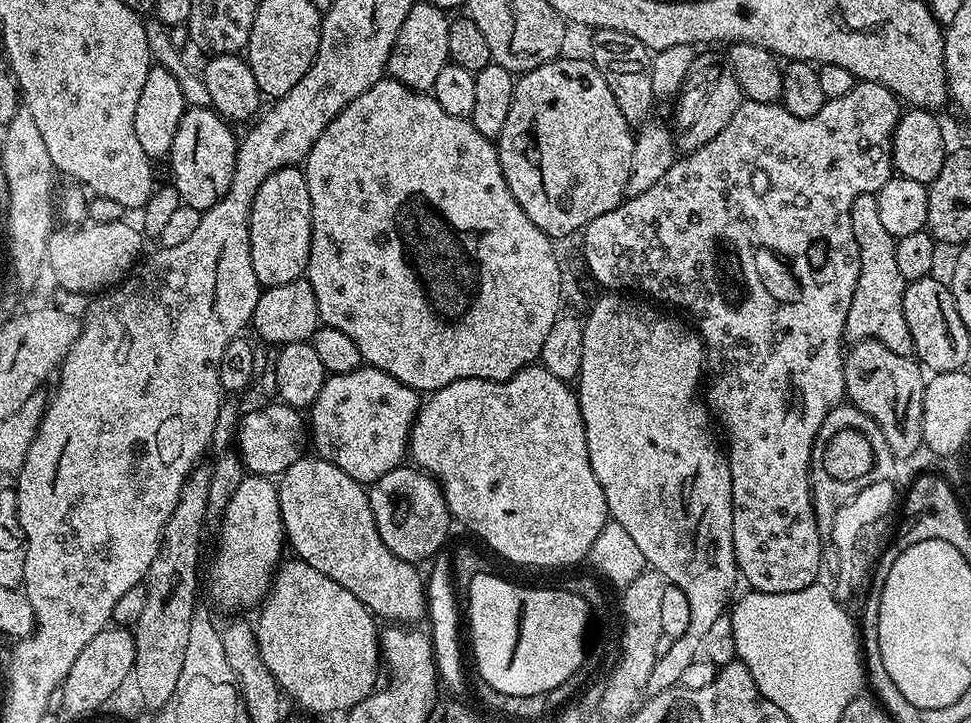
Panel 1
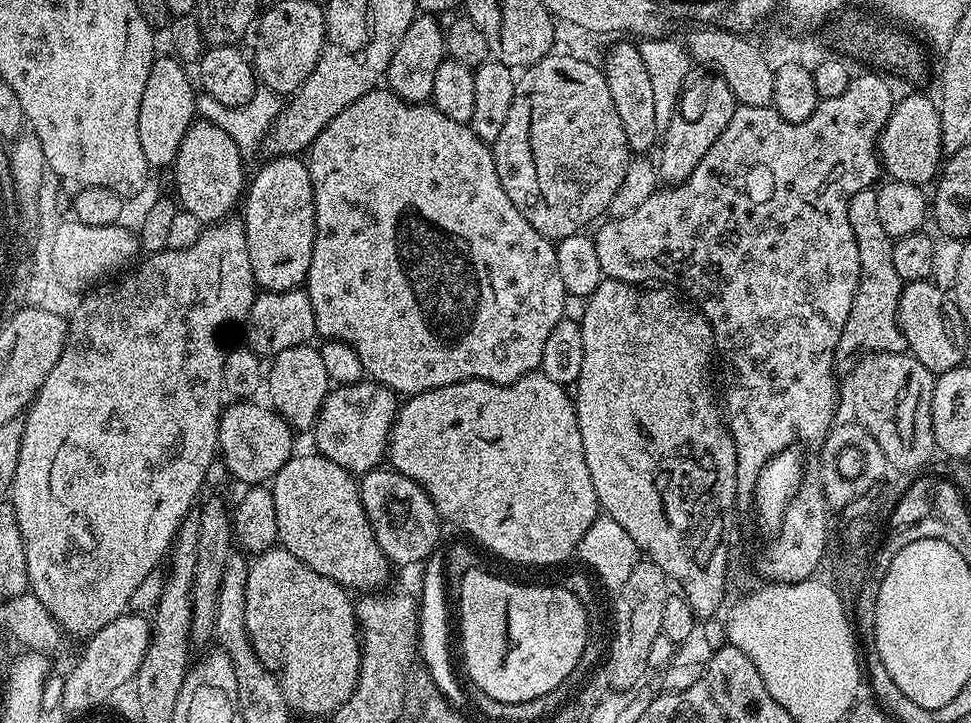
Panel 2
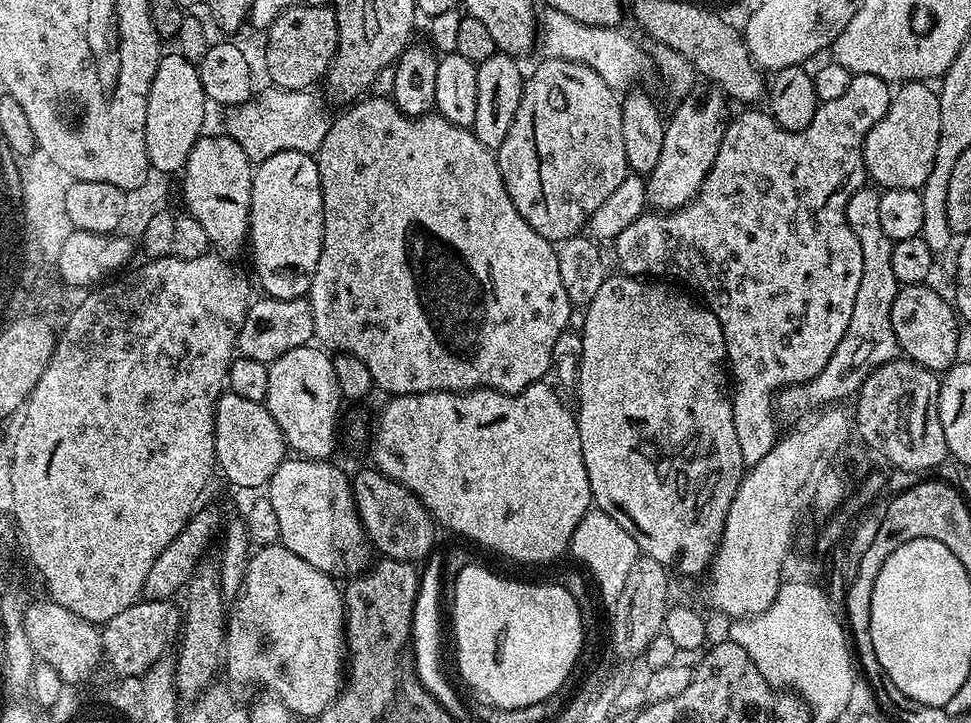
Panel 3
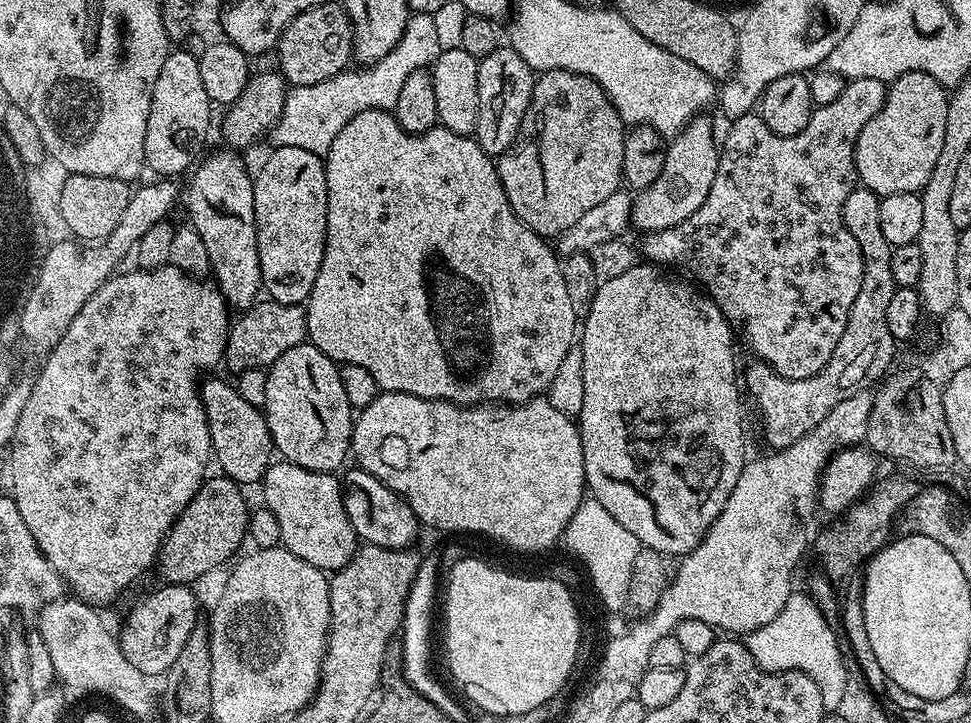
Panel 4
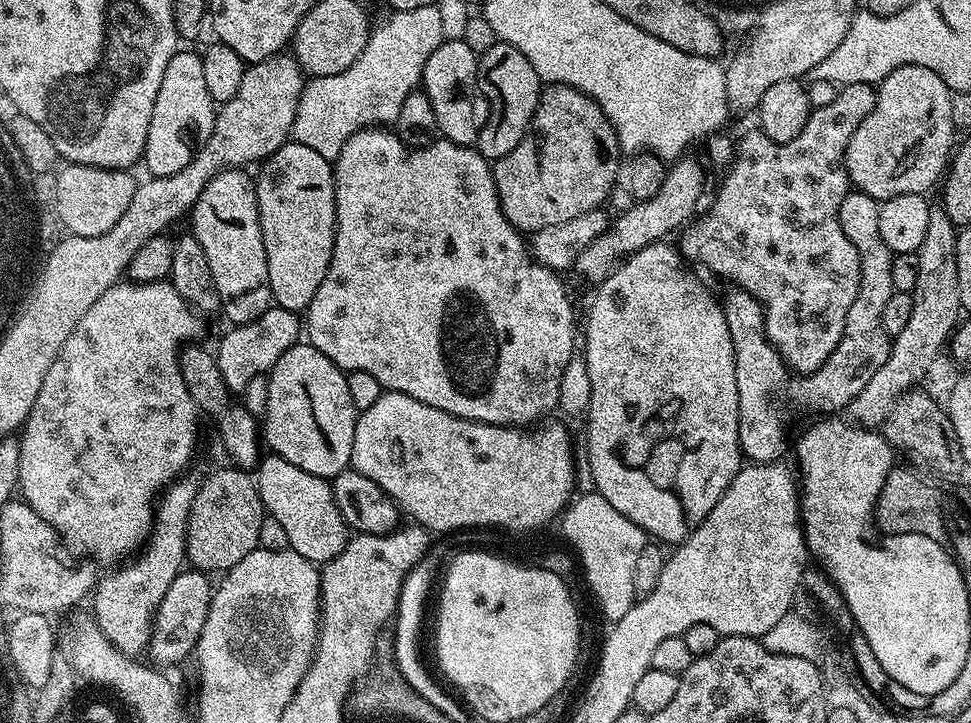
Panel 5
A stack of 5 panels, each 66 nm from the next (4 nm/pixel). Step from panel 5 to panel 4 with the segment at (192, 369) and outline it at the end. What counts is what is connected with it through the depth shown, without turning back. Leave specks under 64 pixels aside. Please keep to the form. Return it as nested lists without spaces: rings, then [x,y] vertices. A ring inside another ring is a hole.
[[[208,376],[201,381],[200,401],[206,410],[207,424],[210,426],[215,463],[218,462],[221,473],[230,477],[236,484],[247,486],[256,483],[257,485],[263,481],[274,456],[269,424],[264,418],[263,411],[250,406],[238,394],[233,383],[214,377]]]

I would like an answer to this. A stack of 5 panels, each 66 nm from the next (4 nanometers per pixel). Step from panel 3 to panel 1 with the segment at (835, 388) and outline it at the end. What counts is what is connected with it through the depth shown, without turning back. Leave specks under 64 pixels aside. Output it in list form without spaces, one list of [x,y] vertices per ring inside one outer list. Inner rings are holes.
[[[862,194],[854,198],[850,214],[850,226],[854,230],[854,238],[858,242],[858,282],[852,295],[852,311],[846,318],[844,335],[849,341],[863,339],[884,343],[894,354],[907,357],[912,352],[910,326],[906,326],[906,318],[902,310],[902,298],[906,281],[898,271],[898,262],[894,259],[897,237],[886,230],[885,224],[878,214],[878,202],[873,194]]]

